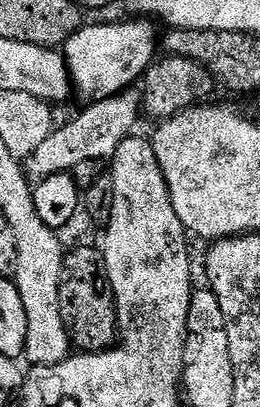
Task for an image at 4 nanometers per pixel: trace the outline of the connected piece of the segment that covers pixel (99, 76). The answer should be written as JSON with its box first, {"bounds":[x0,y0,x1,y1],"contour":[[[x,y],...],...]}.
{"bounds":[61,19,157,102],"contour":[[[131,19],[135,21],[115,21],[112,25],[84,24],[83,28],[77,30],[62,46],[61,52],[67,59],[67,66],[71,72],[71,84],[74,92],[87,97],[88,102],[100,101],[106,97],[117,95],[123,89],[130,89],[142,78],[150,65],[157,60],[157,33],[150,20]]]}

